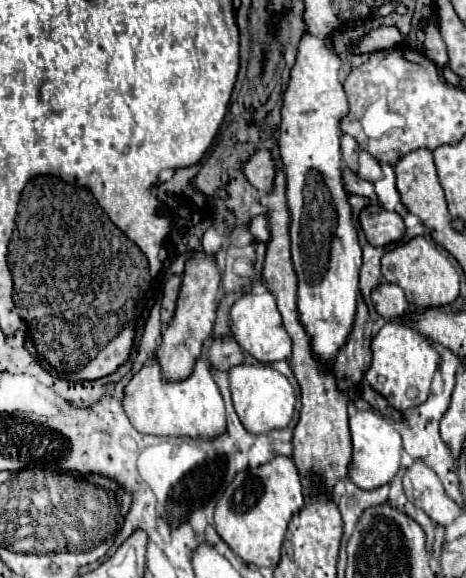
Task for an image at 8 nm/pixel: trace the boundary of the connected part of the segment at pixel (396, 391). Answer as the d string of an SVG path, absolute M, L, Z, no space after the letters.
M387 321L381 327L381 331L373 337L371 351L373 351L373 363L365 373L365 381L377 393L381 393L397 411L407 411L415 405L421 405L427 399L431 379L441 361L441 355L429 343L427 337L423 337L417 329L401 321L399 323Z

